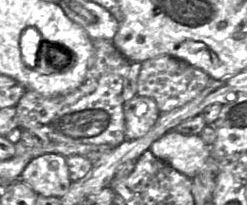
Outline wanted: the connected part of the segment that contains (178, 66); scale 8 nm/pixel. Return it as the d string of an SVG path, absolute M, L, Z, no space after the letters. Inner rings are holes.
M163 55L146 60L138 77L137 95L155 100L161 113L169 112L193 100L210 83L211 77L204 71L172 56Z

